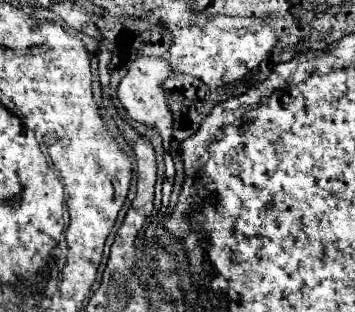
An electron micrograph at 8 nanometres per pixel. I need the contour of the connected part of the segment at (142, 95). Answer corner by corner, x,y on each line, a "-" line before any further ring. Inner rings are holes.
146,55
136,57
136,61
130,65
126,77
118,85
118,97
132,119
152,125
152,127
166,125
166,121
172,123
172,119
164,119
164,117
172,117
172,111
168,105
168,97
164,95
164,89
162,89
164,81
172,73
174,71
172,71
172,67
168,67
168,61
164,57
146,57

